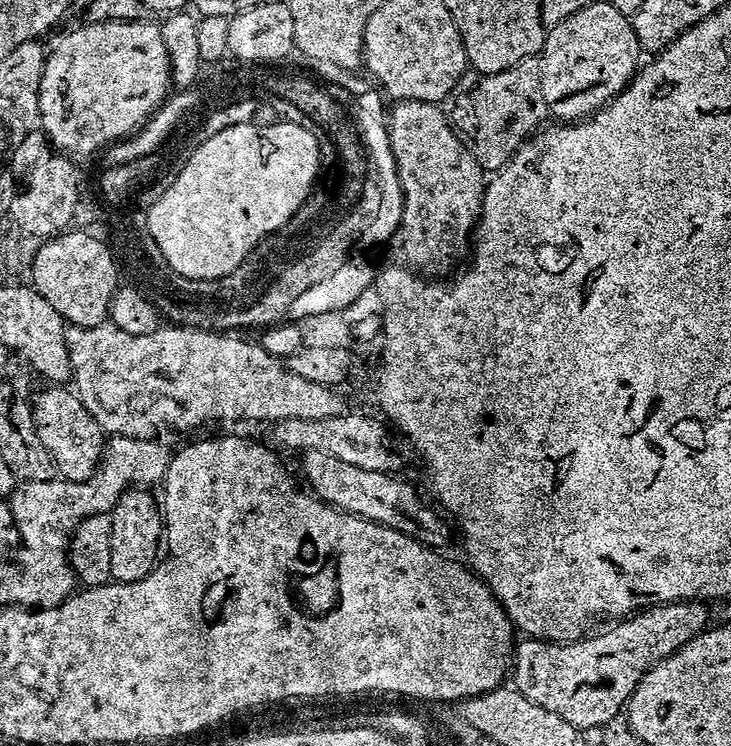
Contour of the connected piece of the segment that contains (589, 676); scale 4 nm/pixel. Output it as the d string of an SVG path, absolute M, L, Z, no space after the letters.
M679 600L673 604L653 604L627 618L621 619L612 628L612 632L604 632L601 636L595 634L589 635L587 638L571 641L567 644L557 644L555 640L534 640L531 638L524 638L515 645L514 648L514 663L510 668L510 680L514 688L521 692L522 695L534 702L537 706L542 706L545 710L550 710L551 713L561 715L562 718L570 722L570 724L581 730L589 730L588 728L600 728L611 725L616 715L625 711L629 698L632 696L632 691L636 689L636 683L639 682L641 676L645 672L649 672L658 662L662 662L666 658L670 658L670 654L674 654L682 646L686 646L686 642L694 639L698 633L705 631L709 627L708 621L708 608L709 605L702 600Z

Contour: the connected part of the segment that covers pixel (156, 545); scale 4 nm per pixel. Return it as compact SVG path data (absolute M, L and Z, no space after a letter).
M133 486L122 494L111 510L110 574L117 584L136 583L140 578L146 578L161 555L162 537L166 532L162 508L157 497L155 500L148 492L151 491L147 487Z

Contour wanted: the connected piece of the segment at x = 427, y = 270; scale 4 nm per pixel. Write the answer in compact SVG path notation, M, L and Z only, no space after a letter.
M402 100L391 105L386 112L386 123L388 127L390 148L393 151L394 162L396 163L398 182L401 184L401 197L404 199L402 206L401 222L398 231L398 241L400 240L400 248L404 251L403 263L409 269L415 270L417 273L423 274L428 278L440 278L448 272L460 259L467 257L470 252L470 245L474 240L474 233L477 231L480 223L480 207L484 201L484 190L486 187L486 172L481 168L479 162L474 158L474 154L470 154L470 150L466 150L463 142L456 137L456 132L448 125L448 117L445 109L439 103L431 104L430 102L422 102L421 100Z

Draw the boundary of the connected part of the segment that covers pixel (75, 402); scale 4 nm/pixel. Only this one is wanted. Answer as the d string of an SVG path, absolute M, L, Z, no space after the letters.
M48 386L31 405L33 420L36 423L38 437L46 446L56 471L65 480L82 482L93 476L100 467L100 458L104 454L106 433L94 422L90 410L82 406L75 391L64 386Z

